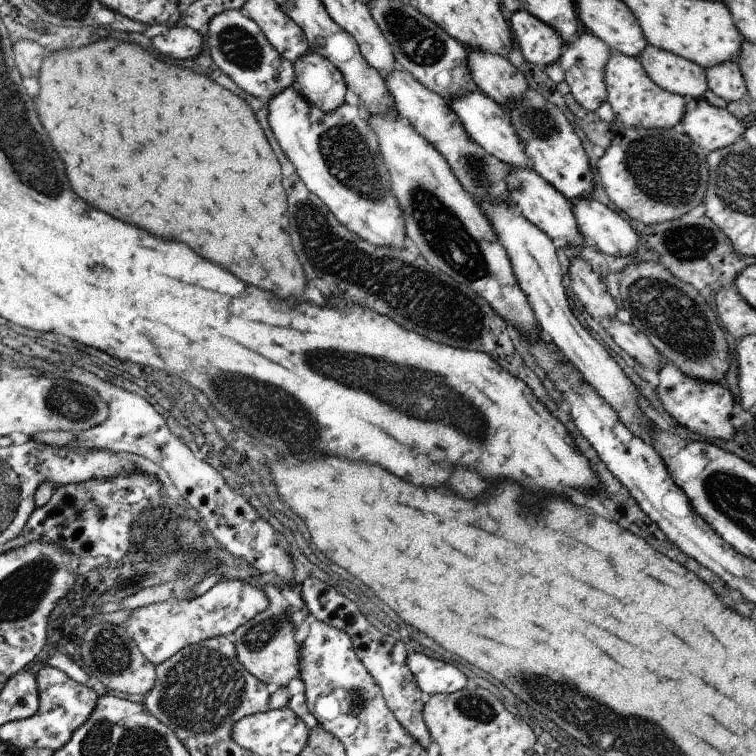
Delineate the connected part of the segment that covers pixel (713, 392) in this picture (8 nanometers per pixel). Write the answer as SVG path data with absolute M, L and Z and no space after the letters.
M664 363L657 372L660 381L657 387L658 398L666 412L692 432L710 438L730 440L734 436L731 415L734 408L734 397L729 393L729 387L723 382L704 382L686 376L675 364Z

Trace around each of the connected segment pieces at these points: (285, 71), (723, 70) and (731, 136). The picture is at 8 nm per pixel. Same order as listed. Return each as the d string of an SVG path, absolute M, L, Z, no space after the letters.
M226 9L224 12L220 12L216 18L212 18L205 43L208 45L210 58L214 60L214 64L228 78L238 82L238 86L244 92L260 98L262 103L270 102L284 88L295 86L297 72L293 62L280 56L260 26L239 9Z
M726 60L722 64L708 68L707 85L716 96L723 98L728 103L746 96L745 80L736 60Z
M704 98L688 99L679 126L706 151L728 148L746 132L746 127L728 109L712 106Z

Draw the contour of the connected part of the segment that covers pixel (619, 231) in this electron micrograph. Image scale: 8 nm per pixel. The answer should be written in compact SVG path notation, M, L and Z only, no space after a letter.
M591 198L571 201L578 230L591 246L610 256L629 256L638 248L632 223L602 202Z

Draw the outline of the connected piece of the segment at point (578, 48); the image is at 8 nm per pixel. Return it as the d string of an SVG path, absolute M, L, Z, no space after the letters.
M586 31L580 34L578 40L565 45L562 56L560 56L559 64L564 69L564 78L570 86L571 95L582 108L586 108L590 113L595 112L607 100L606 84L604 84L606 68L604 66L612 56L610 49L604 40Z

